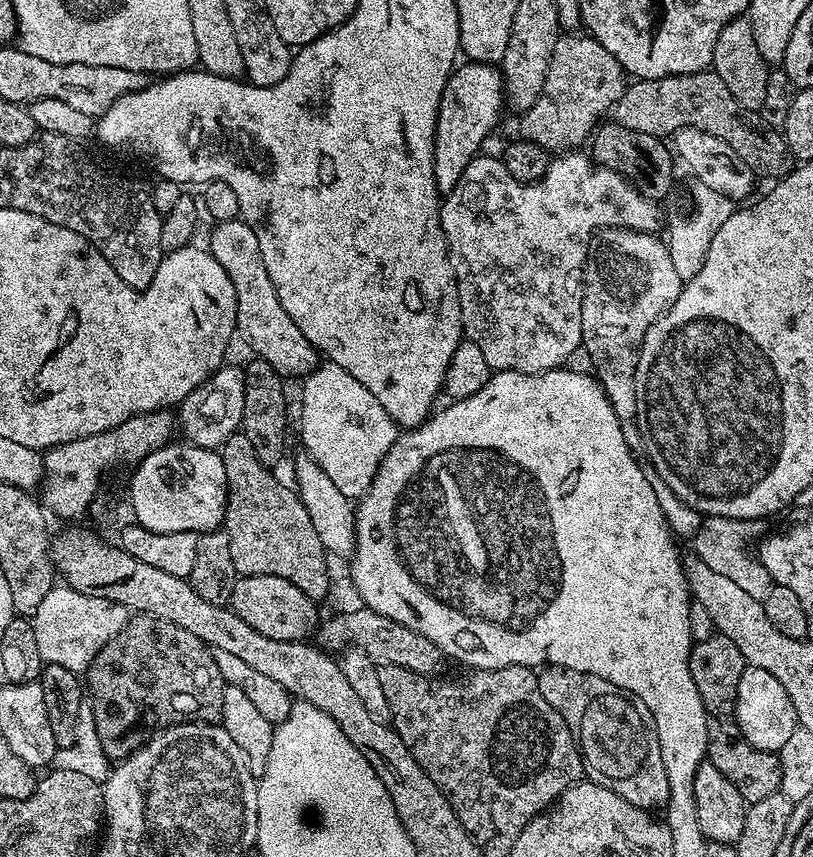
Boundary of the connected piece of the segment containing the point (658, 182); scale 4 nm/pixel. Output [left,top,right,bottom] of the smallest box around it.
[590,122,677,202]

